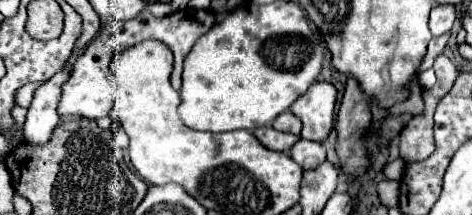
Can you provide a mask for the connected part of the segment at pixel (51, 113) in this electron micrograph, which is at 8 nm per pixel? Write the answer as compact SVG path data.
M63 67L63 71L55 73L49 81L45 81L43 87L35 91L33 103L27 113L27 121L23 125L23 135L25 141L31 145L45 145L51 139L53 129L59 125L59 115L57 115L57 101L59 101L59 89L61 83L67 81L71 69Z

